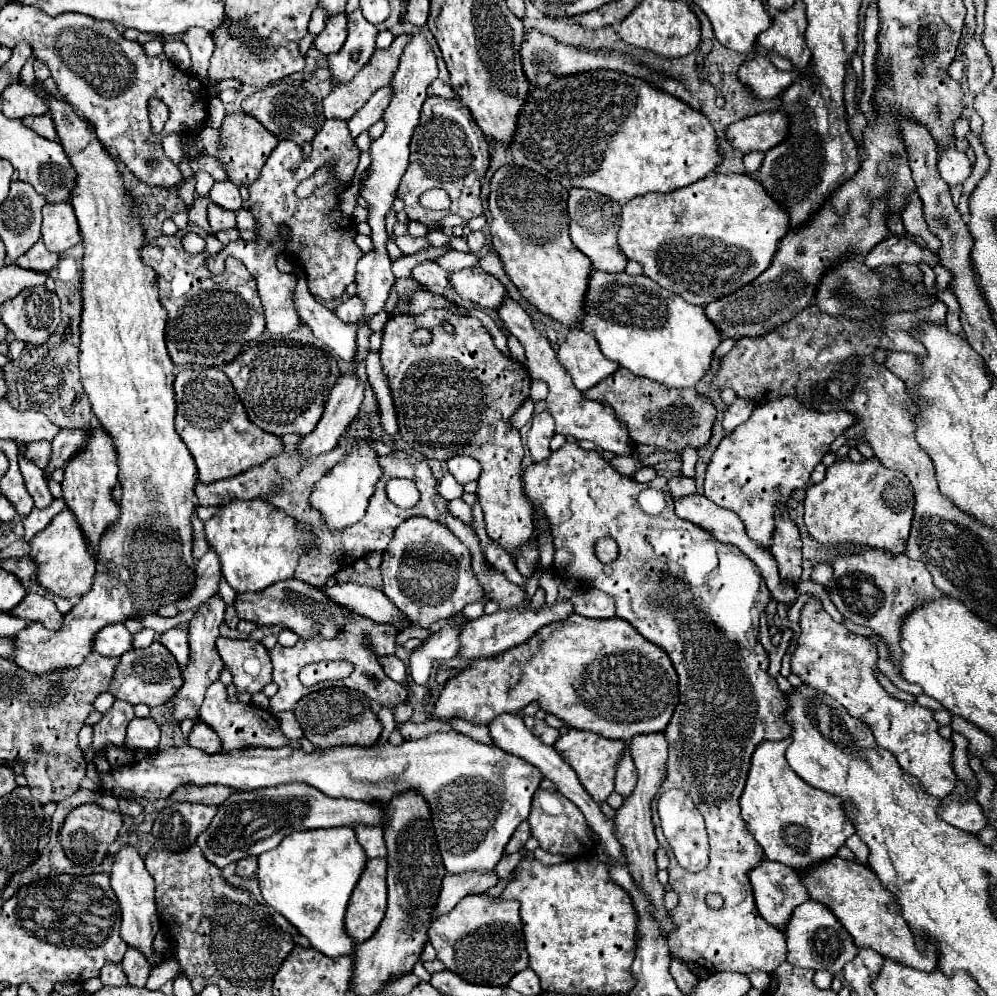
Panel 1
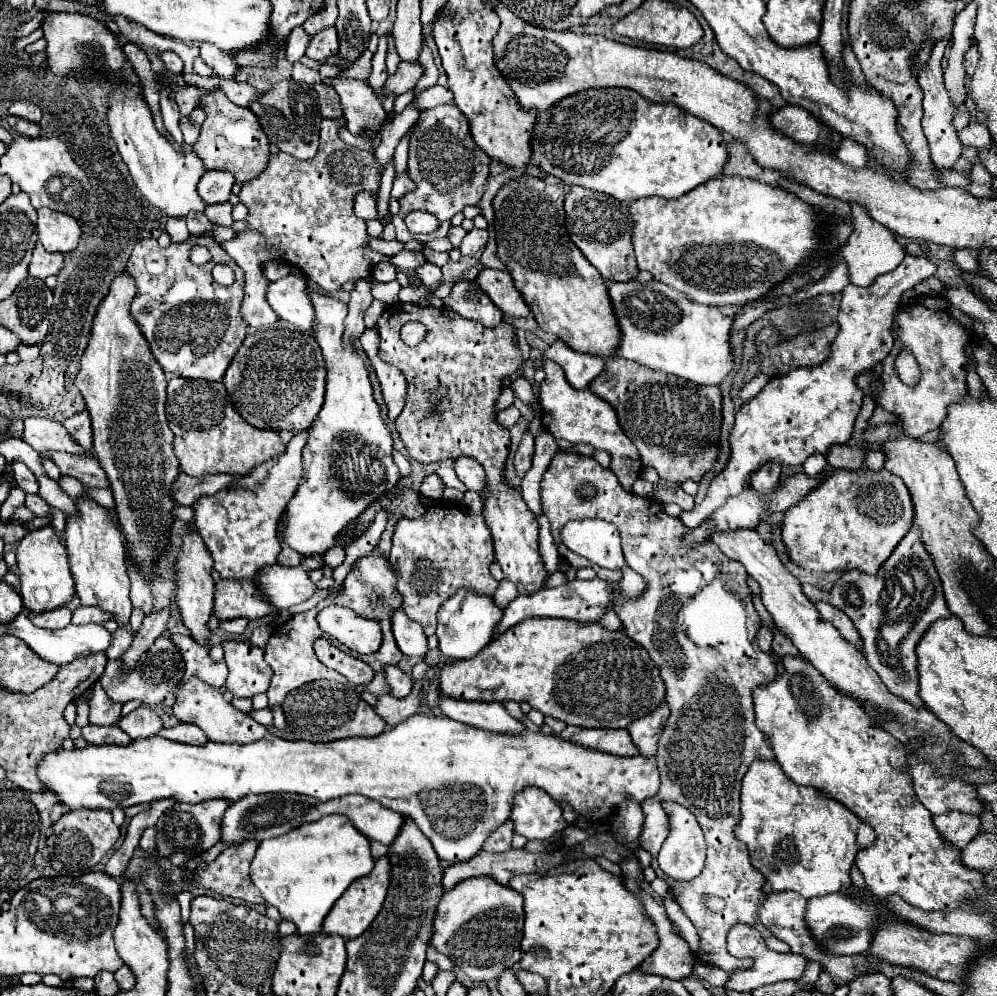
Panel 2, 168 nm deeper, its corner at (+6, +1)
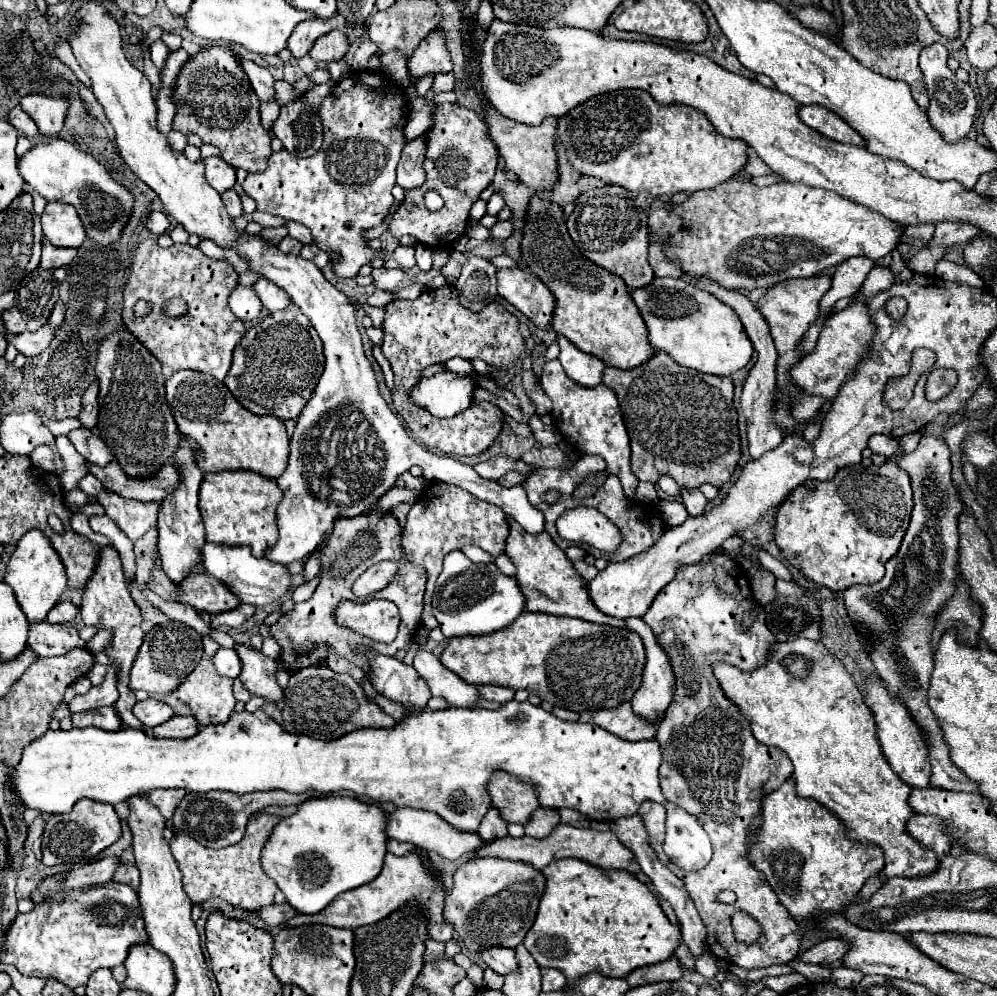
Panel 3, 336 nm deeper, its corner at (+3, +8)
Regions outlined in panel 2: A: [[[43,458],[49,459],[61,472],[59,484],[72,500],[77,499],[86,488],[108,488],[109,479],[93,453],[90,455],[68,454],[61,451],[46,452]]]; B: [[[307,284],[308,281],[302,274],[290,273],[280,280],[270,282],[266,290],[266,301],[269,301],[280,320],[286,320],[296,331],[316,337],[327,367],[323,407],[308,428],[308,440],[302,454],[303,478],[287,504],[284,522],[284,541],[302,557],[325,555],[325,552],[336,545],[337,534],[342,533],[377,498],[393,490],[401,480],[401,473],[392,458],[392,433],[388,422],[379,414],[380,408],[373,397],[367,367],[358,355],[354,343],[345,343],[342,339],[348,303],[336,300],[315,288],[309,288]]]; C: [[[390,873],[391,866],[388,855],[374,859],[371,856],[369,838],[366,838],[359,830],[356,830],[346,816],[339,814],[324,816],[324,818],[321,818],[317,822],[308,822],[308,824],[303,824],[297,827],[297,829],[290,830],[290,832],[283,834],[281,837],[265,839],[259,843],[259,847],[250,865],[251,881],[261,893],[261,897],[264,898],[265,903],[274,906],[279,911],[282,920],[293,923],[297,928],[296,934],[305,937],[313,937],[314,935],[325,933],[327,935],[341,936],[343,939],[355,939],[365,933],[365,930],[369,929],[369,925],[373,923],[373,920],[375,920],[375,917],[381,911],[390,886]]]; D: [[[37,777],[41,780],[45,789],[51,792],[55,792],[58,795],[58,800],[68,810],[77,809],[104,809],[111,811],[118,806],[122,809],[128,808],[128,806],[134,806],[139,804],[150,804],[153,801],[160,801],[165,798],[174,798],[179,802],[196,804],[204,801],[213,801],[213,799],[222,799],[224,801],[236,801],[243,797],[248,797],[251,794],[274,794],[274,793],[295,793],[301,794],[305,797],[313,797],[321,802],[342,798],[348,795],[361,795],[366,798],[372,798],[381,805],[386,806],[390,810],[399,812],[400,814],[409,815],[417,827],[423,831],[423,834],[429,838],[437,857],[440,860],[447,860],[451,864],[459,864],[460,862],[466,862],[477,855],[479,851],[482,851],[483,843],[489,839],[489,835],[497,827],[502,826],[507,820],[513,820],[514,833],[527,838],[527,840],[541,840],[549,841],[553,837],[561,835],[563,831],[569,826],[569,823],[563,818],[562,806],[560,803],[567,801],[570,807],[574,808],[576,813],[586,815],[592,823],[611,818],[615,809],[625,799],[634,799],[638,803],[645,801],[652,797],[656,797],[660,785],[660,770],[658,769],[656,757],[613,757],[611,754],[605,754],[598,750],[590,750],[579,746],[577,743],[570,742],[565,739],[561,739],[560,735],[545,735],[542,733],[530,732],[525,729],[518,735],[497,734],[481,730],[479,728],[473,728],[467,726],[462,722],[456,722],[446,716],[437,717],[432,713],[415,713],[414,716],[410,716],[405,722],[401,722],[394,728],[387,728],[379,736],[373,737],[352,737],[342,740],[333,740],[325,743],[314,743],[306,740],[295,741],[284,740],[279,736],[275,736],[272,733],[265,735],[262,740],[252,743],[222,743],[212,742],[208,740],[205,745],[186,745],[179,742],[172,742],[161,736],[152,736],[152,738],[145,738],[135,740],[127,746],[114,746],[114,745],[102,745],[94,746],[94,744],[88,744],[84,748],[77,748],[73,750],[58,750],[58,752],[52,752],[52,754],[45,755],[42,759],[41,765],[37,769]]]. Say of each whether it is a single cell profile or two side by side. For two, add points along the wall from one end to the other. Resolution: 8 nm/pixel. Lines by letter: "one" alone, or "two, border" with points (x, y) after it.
A: two, border (62, 475), (75, 477), (86, 487)
B: two, border (308, 287), (306, 292), (313, 308), (315, 335)
C: two, border (374, 859), (371, 871), (366, 876), (356, 879), (332, 905), (322, 921), (323, 932)
D: two, border (559, 803), (540, 787), (525, 787), (513, 799), (512, 809), (509, 814), (510, 819)

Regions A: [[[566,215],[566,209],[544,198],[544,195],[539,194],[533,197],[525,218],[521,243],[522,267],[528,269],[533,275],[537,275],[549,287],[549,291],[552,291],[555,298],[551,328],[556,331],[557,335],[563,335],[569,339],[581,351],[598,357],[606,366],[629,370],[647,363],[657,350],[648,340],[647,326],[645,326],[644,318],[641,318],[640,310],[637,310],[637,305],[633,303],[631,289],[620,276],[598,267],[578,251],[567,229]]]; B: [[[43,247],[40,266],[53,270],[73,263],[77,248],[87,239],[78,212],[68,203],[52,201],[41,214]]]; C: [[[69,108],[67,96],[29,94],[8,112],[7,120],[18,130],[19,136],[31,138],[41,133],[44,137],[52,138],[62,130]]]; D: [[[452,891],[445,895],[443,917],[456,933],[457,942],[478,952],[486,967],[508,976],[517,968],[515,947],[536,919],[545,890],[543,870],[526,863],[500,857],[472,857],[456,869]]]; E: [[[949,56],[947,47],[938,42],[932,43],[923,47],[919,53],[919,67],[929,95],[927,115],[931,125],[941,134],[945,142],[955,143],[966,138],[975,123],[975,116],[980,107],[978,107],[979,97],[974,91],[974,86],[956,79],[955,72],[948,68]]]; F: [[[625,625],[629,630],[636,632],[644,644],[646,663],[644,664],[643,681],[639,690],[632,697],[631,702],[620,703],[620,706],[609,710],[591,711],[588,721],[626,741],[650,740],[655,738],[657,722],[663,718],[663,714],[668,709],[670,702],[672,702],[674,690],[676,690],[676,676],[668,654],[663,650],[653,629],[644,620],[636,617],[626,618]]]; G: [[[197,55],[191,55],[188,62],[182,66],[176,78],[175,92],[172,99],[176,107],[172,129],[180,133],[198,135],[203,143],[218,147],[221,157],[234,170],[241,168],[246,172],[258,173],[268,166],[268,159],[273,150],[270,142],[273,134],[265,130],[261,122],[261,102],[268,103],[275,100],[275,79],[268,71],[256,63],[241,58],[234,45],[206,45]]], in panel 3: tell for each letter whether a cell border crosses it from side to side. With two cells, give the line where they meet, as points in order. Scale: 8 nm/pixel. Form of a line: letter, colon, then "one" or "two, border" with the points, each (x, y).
A: one
B: two, border (43, 236), (55, 246), (76, 248)
C: two, border (20, 104), (30, 118), (39, 132)
D: two, border (514, 948), (493, 945), (478, 952)
E: one
F: two, border (631, 702), (631, 708), (637, 714), (656, 724)
G: two, border (241, 58), (240, 65), (260, 102)

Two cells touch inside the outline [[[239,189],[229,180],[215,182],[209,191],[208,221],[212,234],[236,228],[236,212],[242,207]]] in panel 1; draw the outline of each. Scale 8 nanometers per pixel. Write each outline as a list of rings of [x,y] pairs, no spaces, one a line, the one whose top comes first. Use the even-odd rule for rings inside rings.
[[[229,180],[215,182],[209,191],[210,202],[219,205],[222,209],[237,212],[242,207],[239,189]]]
[[[209,202],[208,221],[212,234],[226,229],[233,229],[236,228],[236,212],[222,209],[219,205]]]

